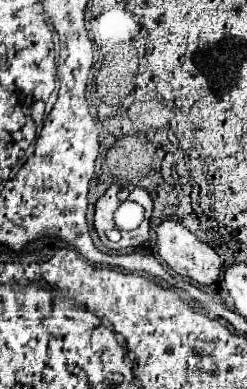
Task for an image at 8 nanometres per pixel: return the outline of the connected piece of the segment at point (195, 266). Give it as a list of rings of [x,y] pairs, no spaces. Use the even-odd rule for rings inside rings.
[[[164,220],[158,230],[156,230],[156,244],[158,244],[158,254],[160,258],[180,276],[186,276],[198,284],[214,284],[216,278],[220,276],[220,256],[214,252],[212,246],[204,244],[198,240],[188,228],[174,220]]]

